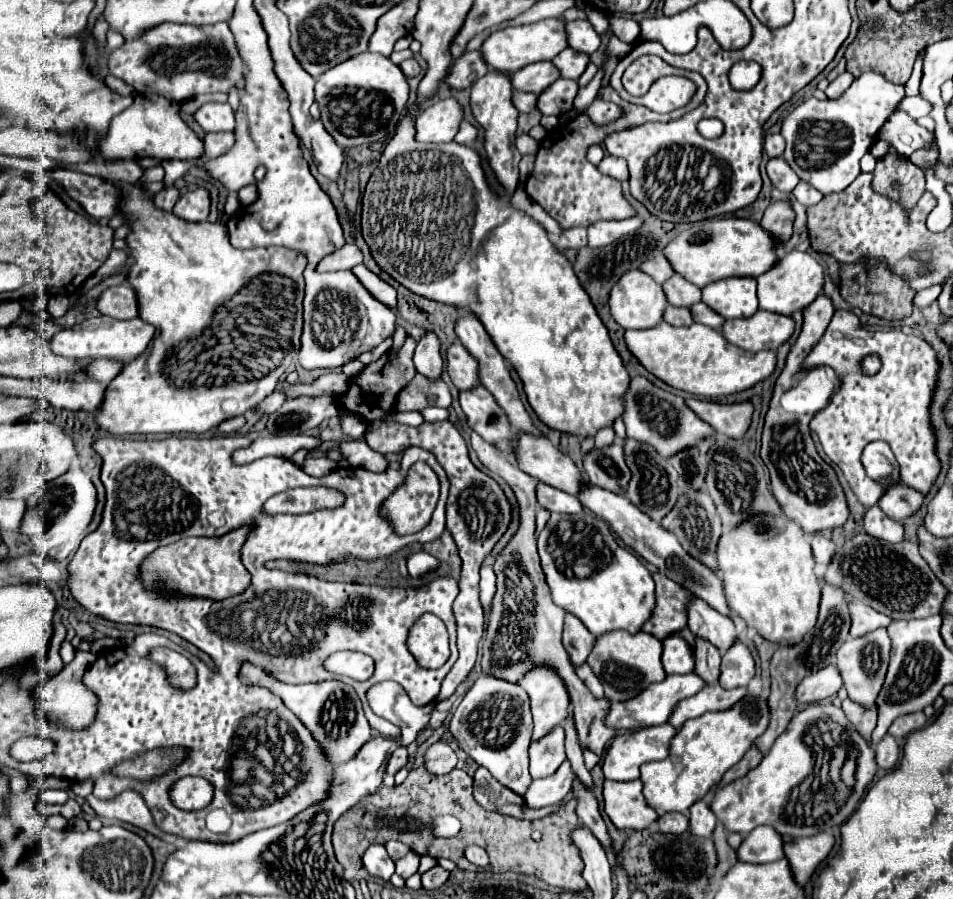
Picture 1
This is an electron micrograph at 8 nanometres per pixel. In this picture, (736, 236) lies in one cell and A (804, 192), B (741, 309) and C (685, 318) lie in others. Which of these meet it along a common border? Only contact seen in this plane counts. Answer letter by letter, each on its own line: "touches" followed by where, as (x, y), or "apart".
A: apart
B: touches (729, 277)
C: apart

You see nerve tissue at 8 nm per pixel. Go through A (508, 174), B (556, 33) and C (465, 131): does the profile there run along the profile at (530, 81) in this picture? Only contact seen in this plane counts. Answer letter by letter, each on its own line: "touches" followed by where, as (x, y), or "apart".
A: touches (511, 82)
B: touches (531, 64)
C: apart

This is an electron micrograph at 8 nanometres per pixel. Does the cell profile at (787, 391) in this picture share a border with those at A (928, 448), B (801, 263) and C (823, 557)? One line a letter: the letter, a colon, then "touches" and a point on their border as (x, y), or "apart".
A: touches (821, 366)
B: touches (813, 301)
C: touches (817, 532)

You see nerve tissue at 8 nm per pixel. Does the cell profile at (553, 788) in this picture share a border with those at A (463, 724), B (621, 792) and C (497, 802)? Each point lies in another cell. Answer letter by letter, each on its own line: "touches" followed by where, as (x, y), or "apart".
A: touches (528, 787)
B: apart
C: touches (529, 805)

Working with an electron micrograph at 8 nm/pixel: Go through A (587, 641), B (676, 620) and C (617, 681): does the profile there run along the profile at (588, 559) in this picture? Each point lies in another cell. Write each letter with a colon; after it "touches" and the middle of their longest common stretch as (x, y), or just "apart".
A: touches (582, 622)
B: touches (655, 601)
C: touches (620, 629)

